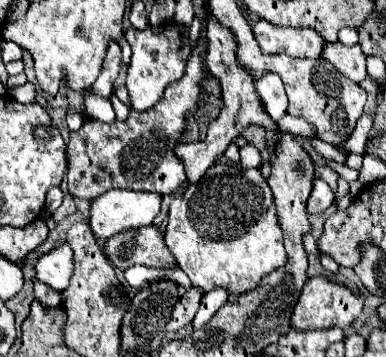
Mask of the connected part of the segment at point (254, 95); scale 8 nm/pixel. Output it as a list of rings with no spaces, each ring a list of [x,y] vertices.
[[[208,14],[206,20],[206,38],[208,38],[208,54],[206,54],[206,66],[210,70],[212,76],[216,76],[220,80],[222,86],[222,102],[224,108],[220,112],[220,116],[208,124],[208,136],[200,142],[192,142],[192,144],[178,144],[174,148],[176,158],[184,164],[186,168],[186,176],[188,182],[198,182],[200,176],[204,176],[204,172],[214,164],[214,160],[218,156],[222,156],[222,152],[228,148],[230,142],[234,142],[238,138],[238,134],[248,126],[248,124],[260,124],[266,128],[266,142],[269,147],[274,148],[276,140],[278,140],[279,131],[276,123],[268,118],[264,104],[260,100],[260,94],[256,92],[254,86],[254,76],[246,70],[240,68],[240,62],[236,60],[236,36],[232,36],[230,28],[224,28],[220,22],[216,22],[216,18],[212,14]]]

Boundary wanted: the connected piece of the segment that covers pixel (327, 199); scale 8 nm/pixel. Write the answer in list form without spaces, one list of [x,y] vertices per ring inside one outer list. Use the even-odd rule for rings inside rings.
[[[316,178],[312,194],[310,194],[310,200],[308,200],[308,212],[310,214],[322,214],[332,206],[334,200],[336,200],[336,196],[330,190],[330,186],[324,180]]]

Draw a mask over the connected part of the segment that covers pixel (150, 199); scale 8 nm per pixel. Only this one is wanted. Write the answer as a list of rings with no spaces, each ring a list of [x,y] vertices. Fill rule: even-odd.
[[[108,190],[90,202],[90,228],[96,236],[110,238],[128,228],[152,224],[160,212],[160,194]]]

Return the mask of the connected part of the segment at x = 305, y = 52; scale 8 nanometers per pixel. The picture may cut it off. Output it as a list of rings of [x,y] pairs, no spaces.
[[[258,20],[254,36],[266,54],[288,52],[298,58],[320,58],[326,40],[314,28],[282,28],[266,20]]]

